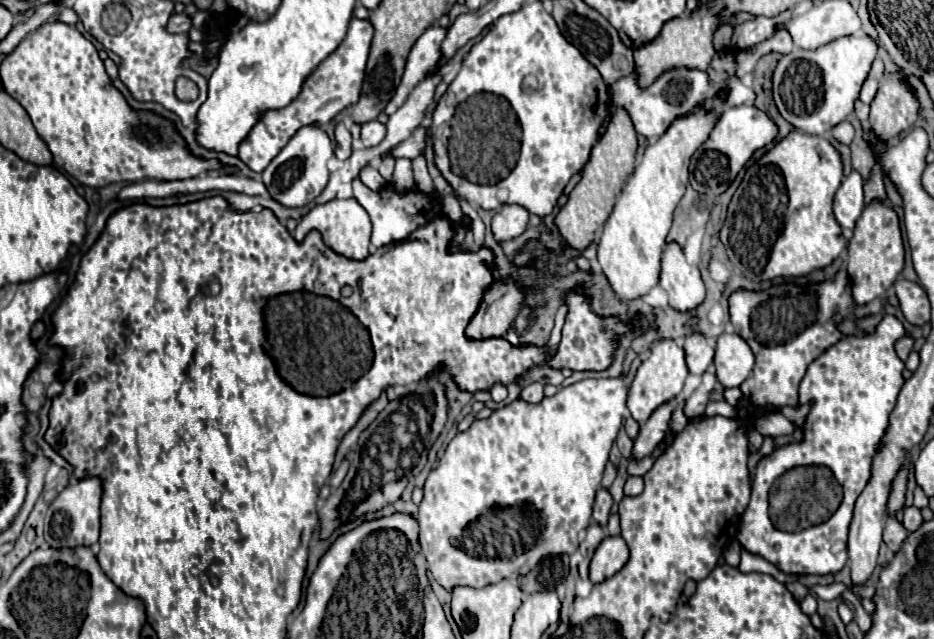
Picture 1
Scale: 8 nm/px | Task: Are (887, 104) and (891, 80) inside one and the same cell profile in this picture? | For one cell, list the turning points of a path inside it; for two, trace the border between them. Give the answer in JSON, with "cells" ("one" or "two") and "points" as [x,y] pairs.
{"cells":"one","points":[[888,92]]}

